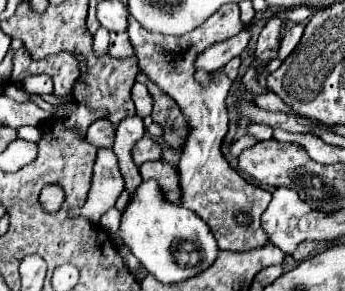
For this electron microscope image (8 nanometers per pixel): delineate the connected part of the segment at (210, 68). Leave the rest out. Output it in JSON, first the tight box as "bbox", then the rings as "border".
{"bbox":[194,26,252,72],"border":[[[246,26],[238,36],[210,46],[194,62],[196,68],[198,70],[206,70],[206,72],[214,72],[216,68],[222,68],[226,62],[230,62],[232,58],[240,56],[240,52],[248,46],[250,36],[252,36],[252,26]]]}

